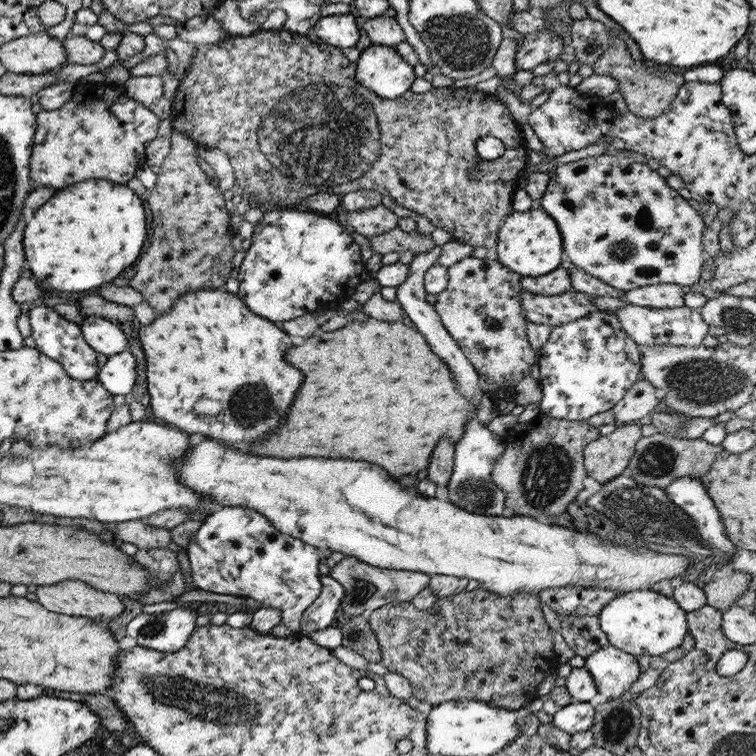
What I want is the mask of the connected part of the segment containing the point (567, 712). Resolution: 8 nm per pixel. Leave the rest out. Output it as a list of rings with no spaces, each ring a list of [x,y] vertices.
[[[588,702],[569,703],[552,715],[552,725],[567,734],[587,731],[594,721],[594,706]]]

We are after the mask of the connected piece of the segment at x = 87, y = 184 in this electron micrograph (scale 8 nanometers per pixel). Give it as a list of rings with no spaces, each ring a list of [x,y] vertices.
[[[89,179],[55,192],[23,228],[22,249],[30,274],[61,292],[96,289],[135,263],[145,240],[142,200],[126,185]]]

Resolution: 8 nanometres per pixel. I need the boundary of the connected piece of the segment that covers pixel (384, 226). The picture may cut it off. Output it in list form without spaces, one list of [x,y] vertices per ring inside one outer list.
[[[382,204],[371,209],[362,209],[344,214],[344,224],[352,227],[354,232],[362,234],[364,237],[375,236],[391,230],[397,224],[398,217],[385,209]]]

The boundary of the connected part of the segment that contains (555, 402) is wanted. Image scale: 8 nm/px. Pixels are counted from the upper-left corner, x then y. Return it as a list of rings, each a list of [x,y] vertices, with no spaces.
[[[596,308],[577,320],[552,327],[547,340],[539,348],[536,362],[542,392],[540,410],[559,420],[586,421],[590,416],[610,410],[640,375],[639,345],[627,336],[613,313]]]

